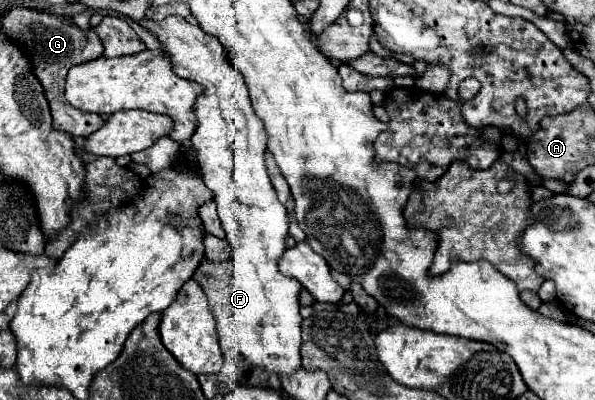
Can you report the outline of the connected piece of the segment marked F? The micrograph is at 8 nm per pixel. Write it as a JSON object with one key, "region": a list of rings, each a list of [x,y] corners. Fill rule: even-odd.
{"region":[[[169,17],[163,19],[161,23],[143,19],[141,25],[153,31],[157,39],[163,43],[163,51],[171,55],[171,63],[177,75],[205,85],[203,95],[195,103],[197,127],[191,137],[191,143],[197,151],[203,183],[215,193],[217,213],[225,229],[225,239],[233,247],[233,259],[224,262],[204,260],[195,271],[193,279],[203,287],[209,305],[213,309],[213,315],[217,319],[219,344],[224,358],[221,373],[236,383],[244,382],[247,376],[244,374],[243,357],[245,357],[261,371],[277,373],[277,375],[293,375],[295,371],[301,369],[301,321],[303,321],[303,317],[299,315],[301,283],[293,277],[285,277],[279,273],[279,259],[287,249],[285,239],[289,235],[289,219],[287,219],[287,209],[277,201],[277,193],[267,175],[267,167],[265,167],[267,133],[263,121],[255,115],[251,107],[247,85],[241,73],[229,63],[223,45],[213,35],[205,33],[199,25],[187,23],[181,17]],[[234,341],[239,345],[241,352],[234,351]]]}

